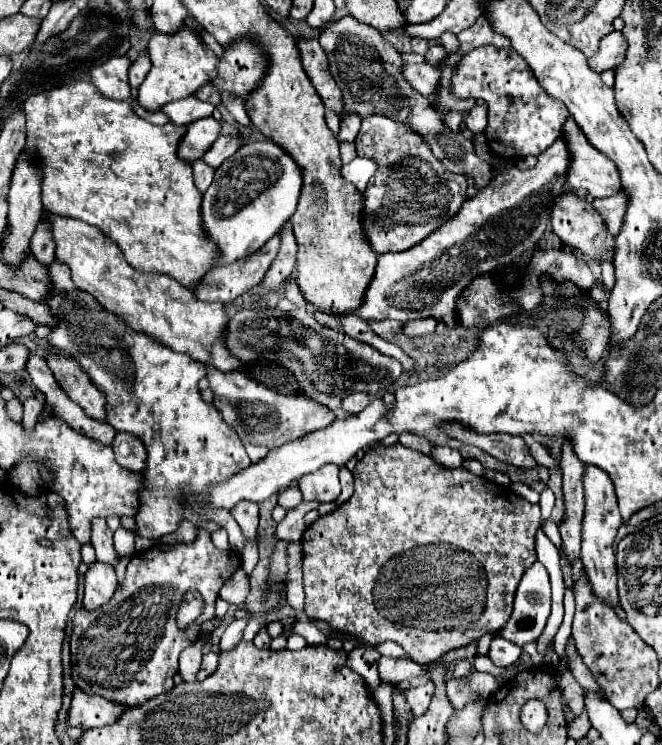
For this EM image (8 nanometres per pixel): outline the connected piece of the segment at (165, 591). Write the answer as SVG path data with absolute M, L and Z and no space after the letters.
M200 529L198 541L194 541L194 545L156 543L148 551L136 553L128 563L124 581L122 585L118 585L114 597L106 605L102 605L102 609L96 611L78 609L74 615L70 649L72 649L72 681L76 683L76 687L80 687L90 695L100 695L108 701L122 703L126 707L142 705L142 701L148 701L154 695L170 691L174 687L172 677L178 671L178 657L192 643L186 637L186 633L178 629L174 621L174 609L178 609L178 601L188 589L198 589L202 593L206 601L206 611L188 629L188 633L200 633L200 625L204 621L214 619L214 605L220 587L240 567L240 563L242 561L238 553L216 549L206 529Z

